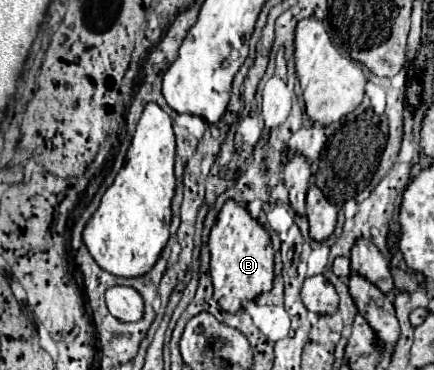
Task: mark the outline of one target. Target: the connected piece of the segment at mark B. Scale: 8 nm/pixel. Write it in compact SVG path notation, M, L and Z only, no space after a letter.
M228 200L212 226L210 238L210 276L214 282L214 300L226 312L238 312L246 300L256 298L272 288L274 278L274 248L264 226L236 200Z

